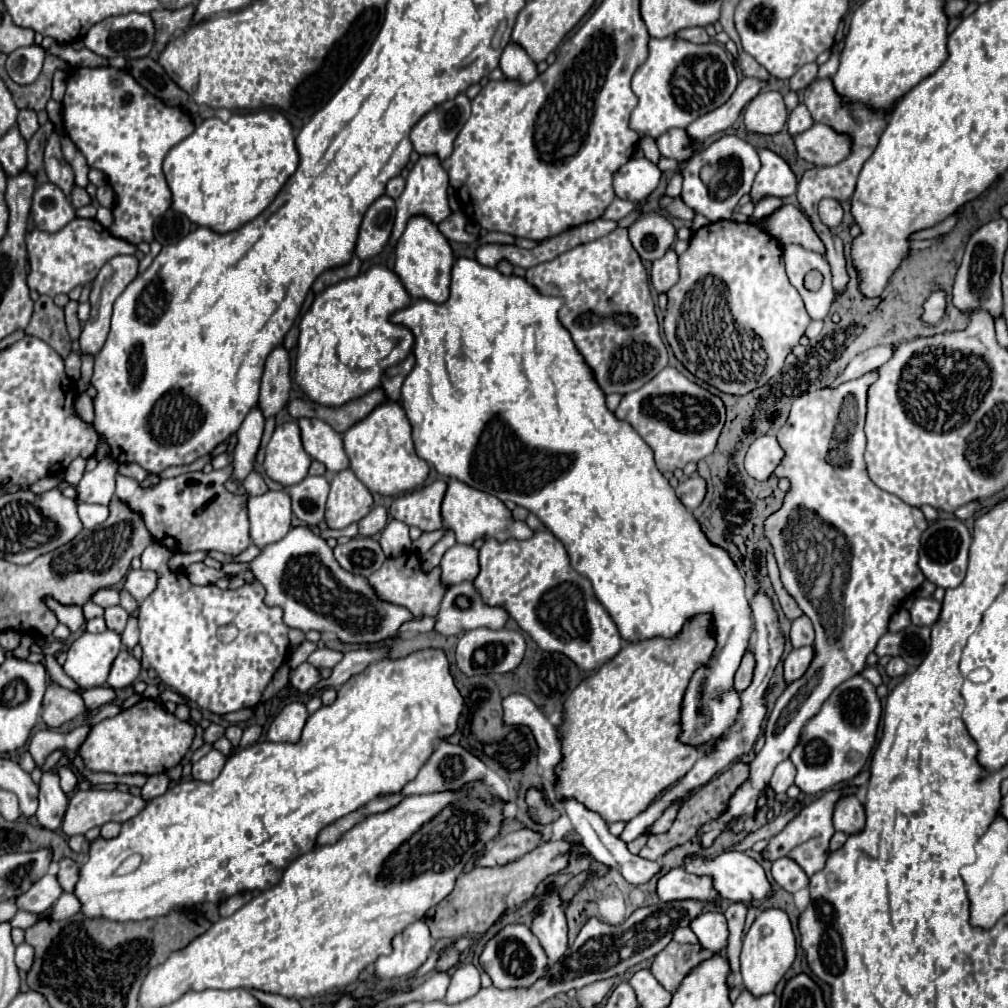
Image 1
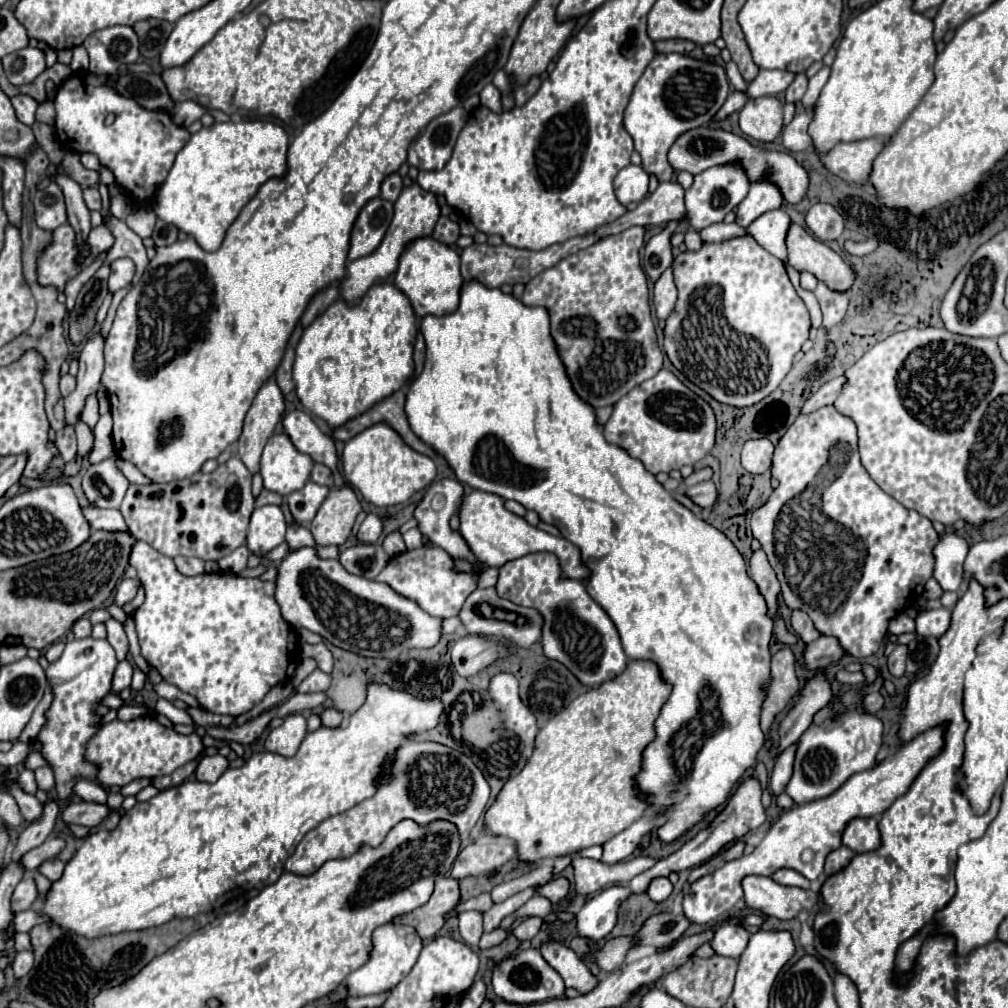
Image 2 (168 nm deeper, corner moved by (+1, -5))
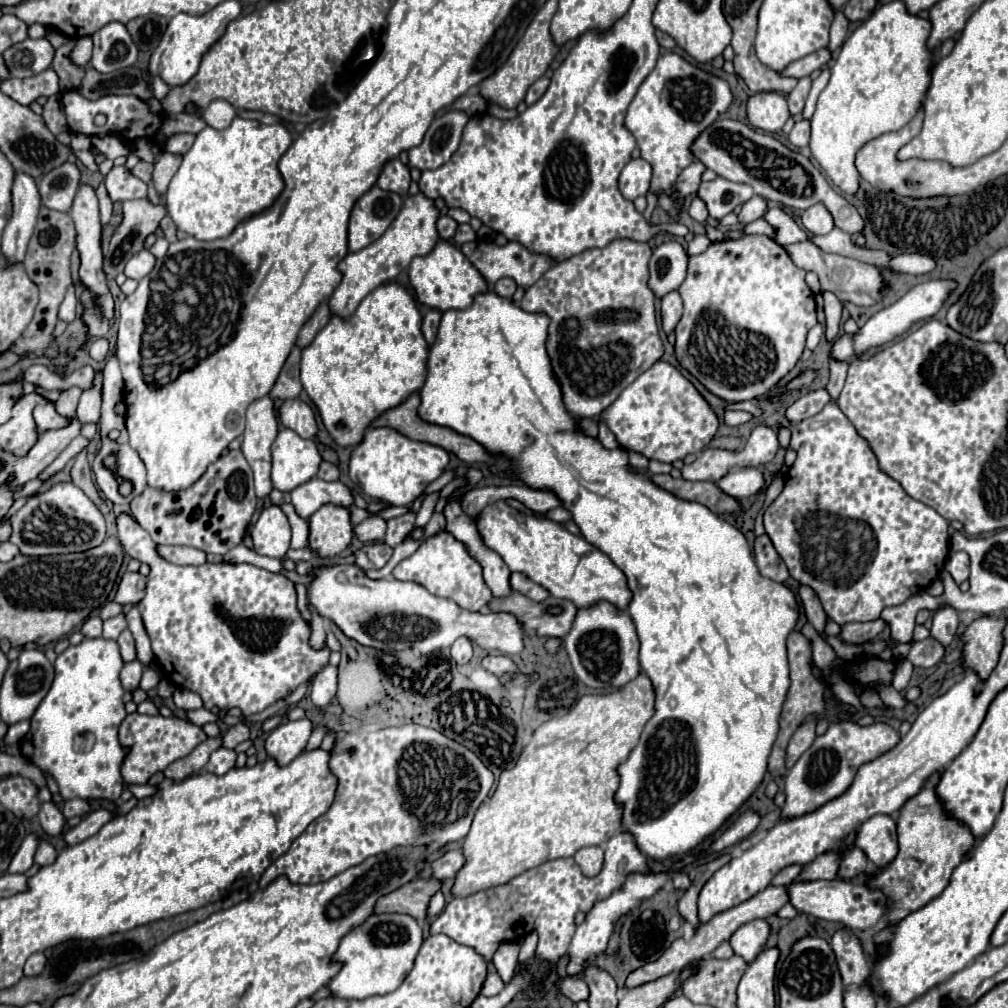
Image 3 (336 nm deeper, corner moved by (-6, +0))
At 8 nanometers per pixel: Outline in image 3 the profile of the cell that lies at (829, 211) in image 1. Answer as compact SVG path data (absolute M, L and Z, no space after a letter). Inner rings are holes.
M816 203L812 207L808 207L804 213L802 213L802 225L808 233L812 235L826 235L834 229L834 221L832 221L832 215L828 213L828 209L822 205L822 203Z

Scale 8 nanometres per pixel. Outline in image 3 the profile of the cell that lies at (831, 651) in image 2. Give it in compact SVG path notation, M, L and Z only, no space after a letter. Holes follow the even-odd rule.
M874 619L874 621L868 621L868 623L846 623L842 627L840 639L844 643L858 645L862 641L872 641L874 637L878 637L884 631L884 627L886 627L884 619Z

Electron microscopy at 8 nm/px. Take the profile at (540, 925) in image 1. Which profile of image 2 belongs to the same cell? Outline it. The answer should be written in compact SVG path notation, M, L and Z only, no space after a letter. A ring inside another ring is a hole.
M545 940L539 950L541 950L543 958L565 980L565 986L571 986L571 988L575 988L579 992L589 992L589 990L595 988L597 978L579 960L579 956L569 946L565 946L565 942L561 942L561 940Z

